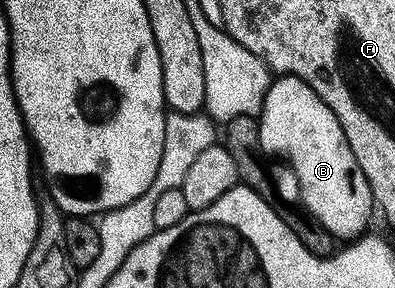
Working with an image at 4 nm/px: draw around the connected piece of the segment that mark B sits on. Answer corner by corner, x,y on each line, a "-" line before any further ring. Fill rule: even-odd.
281,75
268,84
264,108
260,110
258,122
260,150
269,156
281,155
288,159
293,173
296,174
296,183
300,186
298,199
304,208
337,240
352,241
365,234
367,227
364,226
367,225
372,211
374,212
370,185
346,141
346,133
342,133
342,125
338,125
338,117
334,117
326,101
322,101
322,97
318,97
318,93
314,93
314,89
306,85
306,81
293,75

